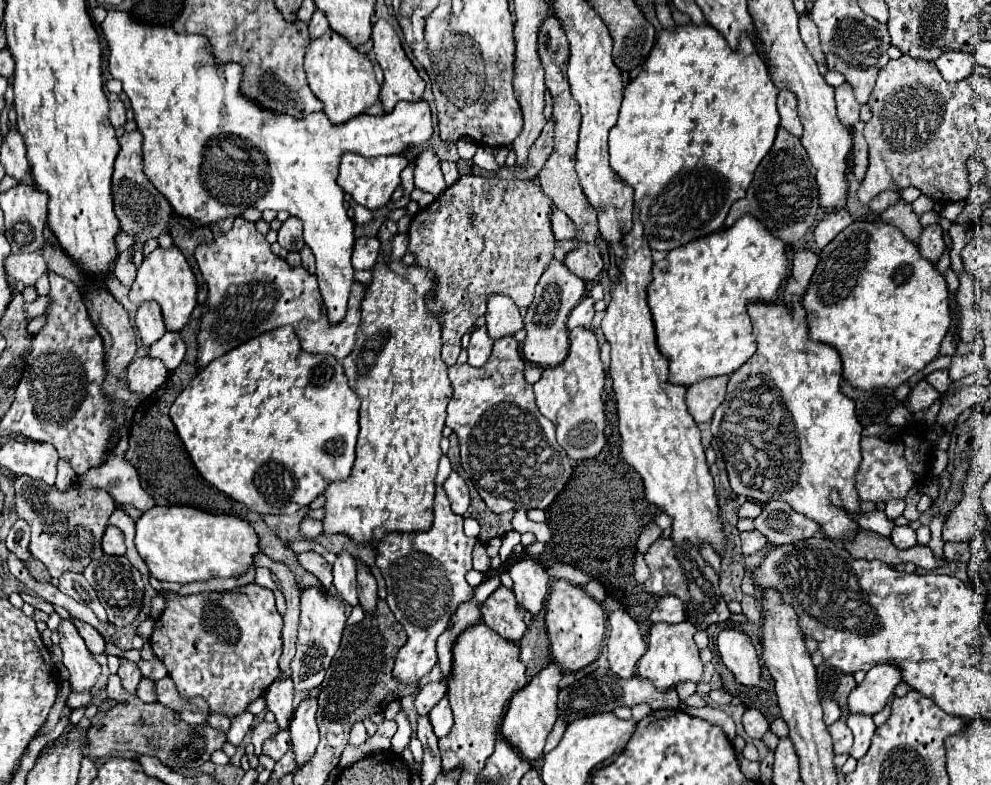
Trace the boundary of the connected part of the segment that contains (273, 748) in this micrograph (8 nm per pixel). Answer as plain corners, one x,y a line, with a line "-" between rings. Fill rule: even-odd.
280,729
276,735
272,735
270,739
264,741
264,753
270,755
274,761
278,761
290,747
290,731
288,729

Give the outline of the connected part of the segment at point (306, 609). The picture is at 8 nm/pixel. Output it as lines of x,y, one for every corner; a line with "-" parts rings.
318,587
302,589
300,593
300,621
298,621
298,635
296,635
296,655
292,659
292,681
298,691
312,691
316,689
326,669
330,667
330,661
340,645
342,629
346,625
346,611
344,603
332,595
330,591
322,591

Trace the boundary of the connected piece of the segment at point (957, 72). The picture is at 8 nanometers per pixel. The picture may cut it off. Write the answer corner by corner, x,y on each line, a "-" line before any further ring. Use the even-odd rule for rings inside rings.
948,51
938,57
936,67
942,73
946,81
962,81
974,73
974,57
968,53
958,53
958,51

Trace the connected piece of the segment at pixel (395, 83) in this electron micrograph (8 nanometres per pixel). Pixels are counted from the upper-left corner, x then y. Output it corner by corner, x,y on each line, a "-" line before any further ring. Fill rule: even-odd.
378,19
374,29
372,29
372,41
374,41
374,53
376,53
376,61
380,63
382,71
384,71
384,83
380,89
380,101
384,107
384,113
390,113
394,109
394,105
398,101
420,101
422,93
424,93
424,81
418,75
418,71
414,69
414,65
410,63
410,59
406,57
400,37
394,33
394,29
388,25
386,19

